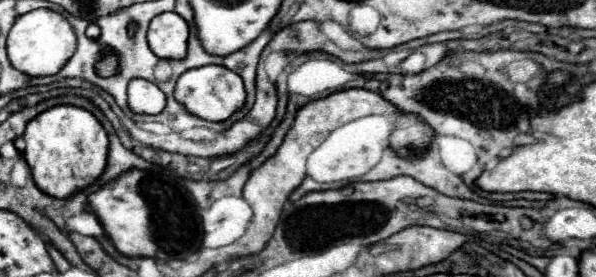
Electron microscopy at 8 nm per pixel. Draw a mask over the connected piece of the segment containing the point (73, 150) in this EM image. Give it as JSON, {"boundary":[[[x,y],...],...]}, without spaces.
{"boundary":[[[55,106],[35,116],[23,134],[27,144],[23,156],[31,168],[37,188],[53,198],[75,196],[75,192],[91,186],[107,166],[107,132],[99,120],[77,106]]]}

